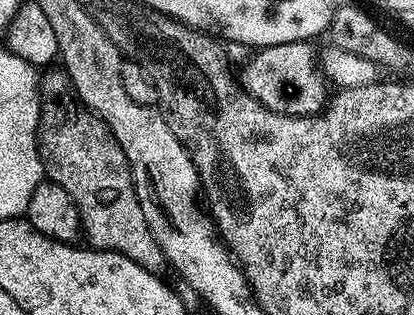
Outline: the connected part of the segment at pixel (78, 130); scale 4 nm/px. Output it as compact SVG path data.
M57 69L50 76L45 76L41 86L42 121L38 126L38 146L42 152L42 165L47 180L60 189L65 189L68 197L76 201L78 212L82 218L84 239L91 248L99 252L114 251L115 256L123 255L136 261L141 267L158 269L163 266L162 250L155 241L154 234L148 229L148 221L144 217L144 209L140 209L140 201L134 192L134 182L130 177L128 165L120 145L114 140L105 123L87 109L82 100L74 94L70 78L65 70Z

